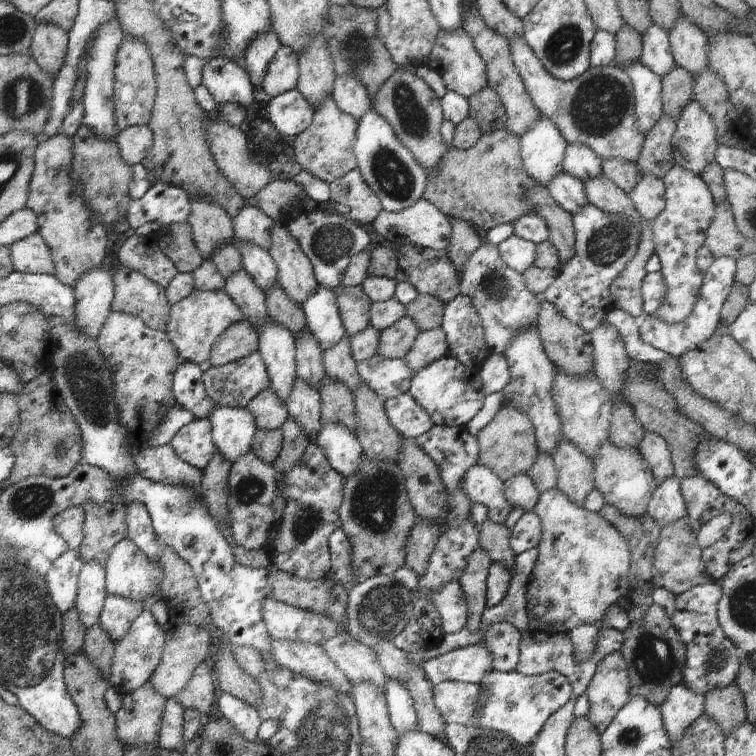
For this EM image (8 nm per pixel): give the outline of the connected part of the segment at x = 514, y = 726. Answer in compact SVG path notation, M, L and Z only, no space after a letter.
M491 671L480 680L480 688L486 692L484 706L478 708L481 728L508 734L521 746L529 746L548 721L571 698L572 688L568 680L554 671L536 676L524 676L516 671L504 673Z

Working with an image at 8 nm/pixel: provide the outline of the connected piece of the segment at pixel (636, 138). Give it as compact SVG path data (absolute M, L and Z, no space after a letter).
M523 36L507 41L516 72L520 74L534 107L556 124L567 144L584 144L601 160L638 160L646 134L638 128L635 93L624 70L615 65L591 67L582 76L562 82L544 70Z

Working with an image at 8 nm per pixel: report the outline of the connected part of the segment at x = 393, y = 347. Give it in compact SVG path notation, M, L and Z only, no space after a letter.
M405 315L396 324L380 331L378 354L386 359L406 358L419 332L416 322Z

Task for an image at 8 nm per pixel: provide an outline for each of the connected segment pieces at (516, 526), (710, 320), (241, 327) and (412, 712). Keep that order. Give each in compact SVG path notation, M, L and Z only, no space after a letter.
M533 512L525 513L511 525L509 546L515 555L538 547L542 540L542 520Z
M716 257L714 262L710 264L708 271L703 274L702 287L698 294L698 300L692 308L692 314L678 322L678 324L668 324L653 318L651 315L646 315L642 318L638 325L638 332L644 342L650 344L653 348L662 350L666 354L670 354L672 357L680 358L686 352L690 352L698 348L702 342L707 342L713 335L719 324L721 311L726 302L726 298L732 291L732 284L735 282L736 262L731 257Z
M234 322L214 342L208 364L211 367L224 366L242 360L254 352L259 352L258 333L248 322Z
M387 678L384 684L384 692L389 713L390 723L397 734L404 734L408 730L417 728L417 715L414 700L408 692L408 688L392 678Z

